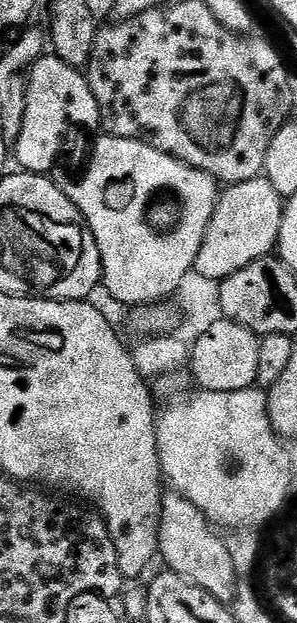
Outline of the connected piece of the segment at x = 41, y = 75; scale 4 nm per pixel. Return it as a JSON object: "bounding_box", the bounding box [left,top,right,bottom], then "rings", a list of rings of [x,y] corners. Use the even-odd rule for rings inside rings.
{"bounding_box":[16,53,104,175],"rings":[[[54,53],[43,54],[30,71],[30,77],[26,80],[28,85],[28,105],[24,113],[22,131],[18,134],[16,146],[18,146],[18,163],[23,172],[32,175],[46,175],[58,163],[62,155],[62,146],[66,143],[66,134],[73,127],[98,127],[104,123],[104,109],[98,104],[98,96],[89,78],[74,64]]]}

